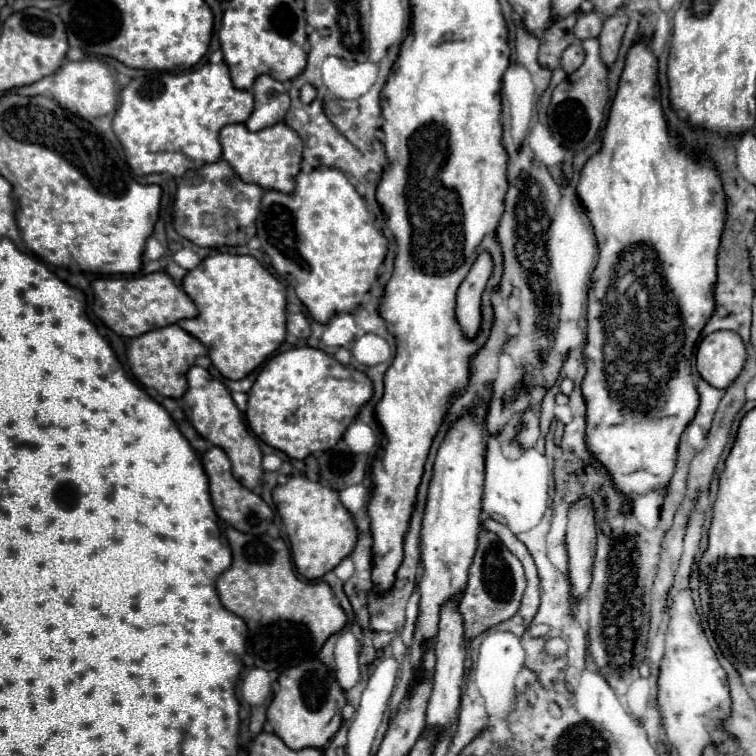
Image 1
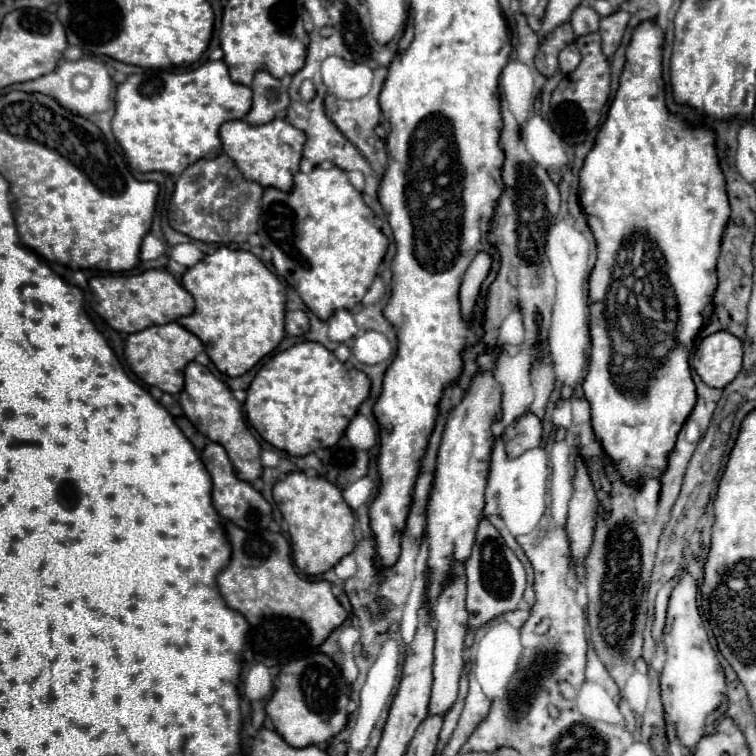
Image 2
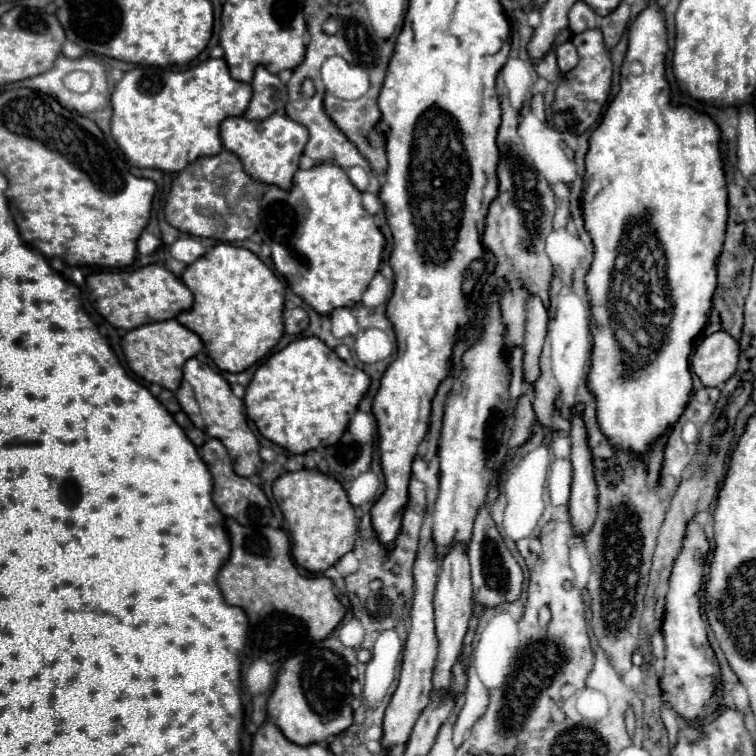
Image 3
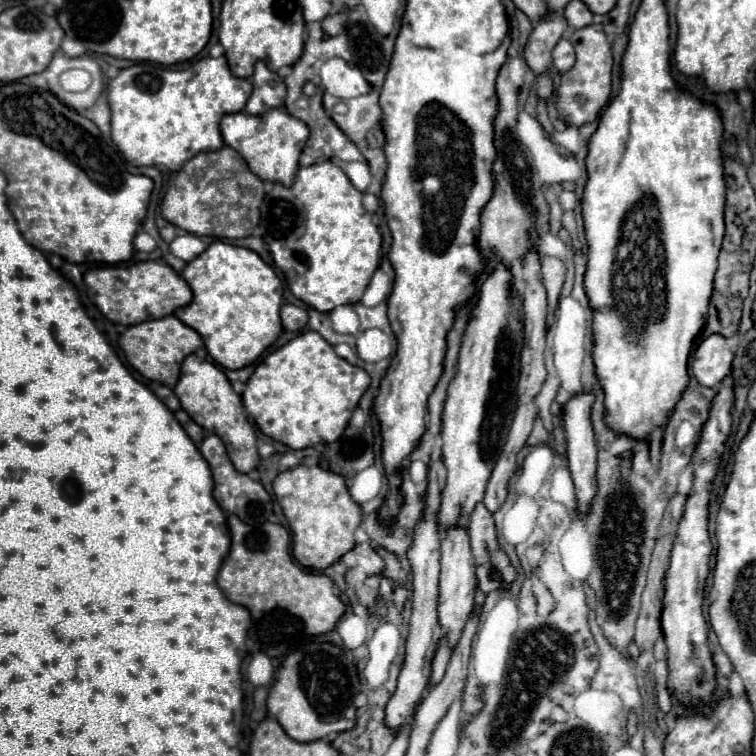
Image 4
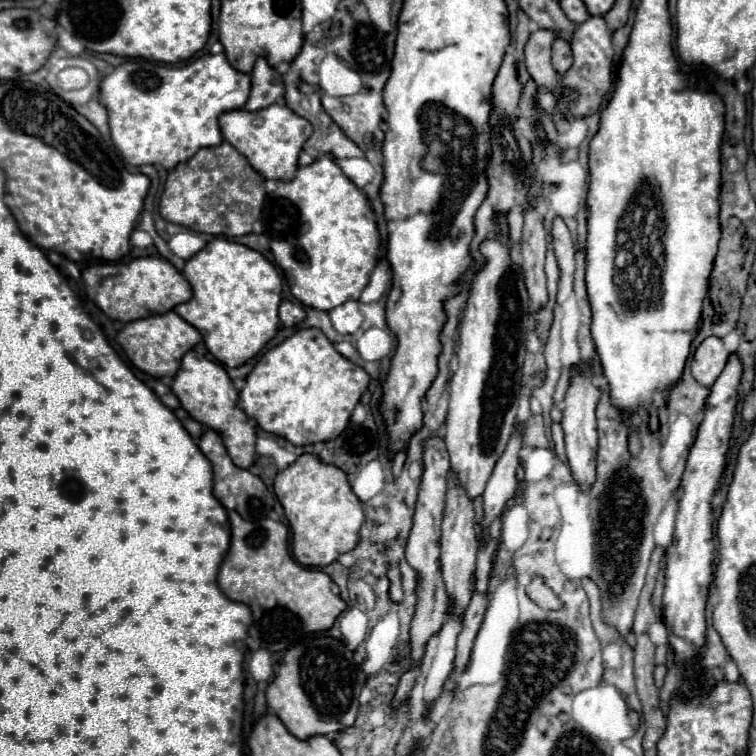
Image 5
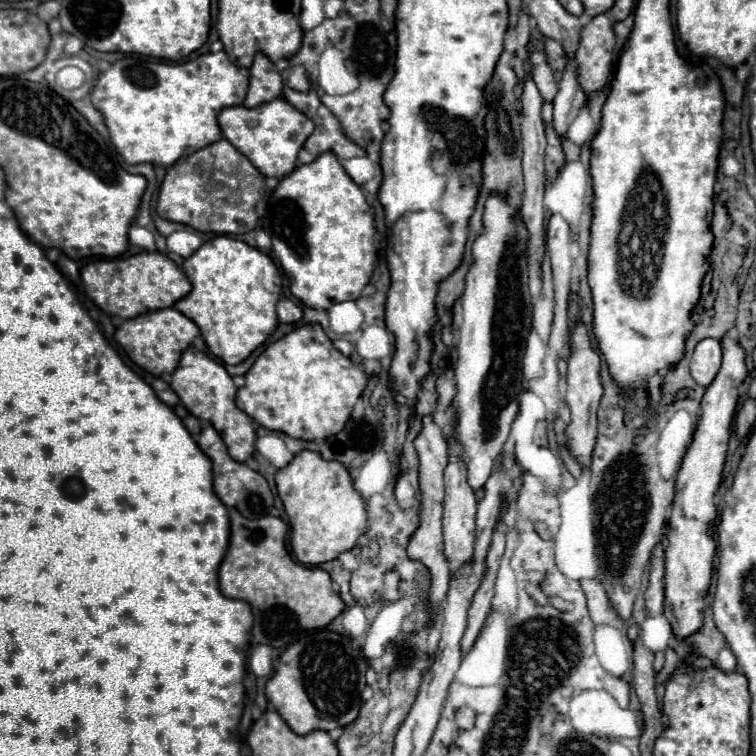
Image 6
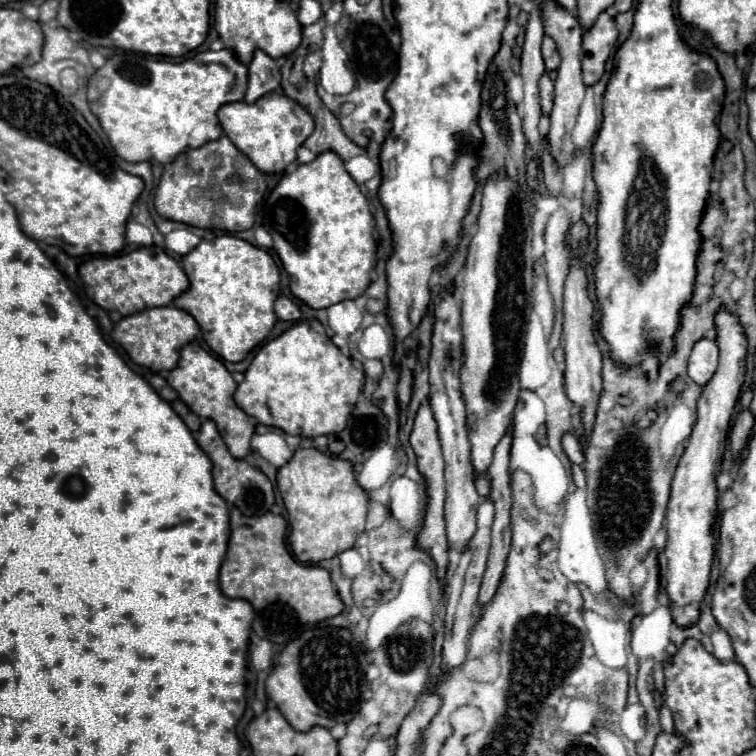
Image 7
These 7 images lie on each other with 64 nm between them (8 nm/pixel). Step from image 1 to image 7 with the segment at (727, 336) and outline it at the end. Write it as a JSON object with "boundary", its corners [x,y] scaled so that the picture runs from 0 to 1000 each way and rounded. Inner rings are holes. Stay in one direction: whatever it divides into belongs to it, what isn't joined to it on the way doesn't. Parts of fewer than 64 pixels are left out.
{"boundary":[[[923,450],[910,474],[910,497],[931,511],[947,492],[950,484],[950,458],[944,450]]]}

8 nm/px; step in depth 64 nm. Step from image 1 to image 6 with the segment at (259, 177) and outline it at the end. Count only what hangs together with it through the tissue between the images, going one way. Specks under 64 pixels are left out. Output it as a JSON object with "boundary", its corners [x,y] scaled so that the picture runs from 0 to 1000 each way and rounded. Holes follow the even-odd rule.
{"boundary":[[[373,130],[349,135],[339,143],[325,143],[325,140],[296,143],[296,148],[291,148],[288,153],[288,161],[296,183],[304,185],[304,190],[312,198],[328,206],[328,212],[333,212],[333,217],[349,233],[365,233],[365,235],[373,235],[392,222],[394,198],[415,172],[413,159],[407,159],[407,153],[386,143],[386,138],[381,138]]]}

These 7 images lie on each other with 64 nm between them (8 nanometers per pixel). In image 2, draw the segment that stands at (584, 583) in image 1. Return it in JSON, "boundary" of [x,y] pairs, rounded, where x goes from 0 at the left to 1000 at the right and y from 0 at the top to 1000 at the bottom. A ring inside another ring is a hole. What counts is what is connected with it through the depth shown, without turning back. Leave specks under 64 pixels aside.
{"boundary":[[[767,603],[762,606],[762,627],[759,627],[757,643],[759,643],[759,651],[754,659],[749,701],[754,709],[757,735],[762,741],[772,741],[772,735],[783,722],[791,661],[783,646],[783,635],[778,630],[778,619]]]}

